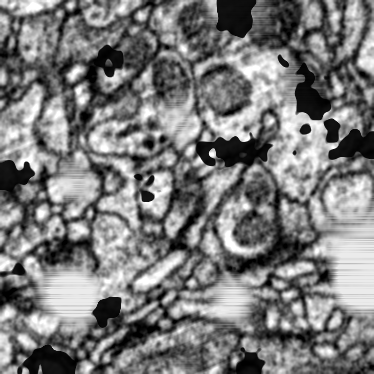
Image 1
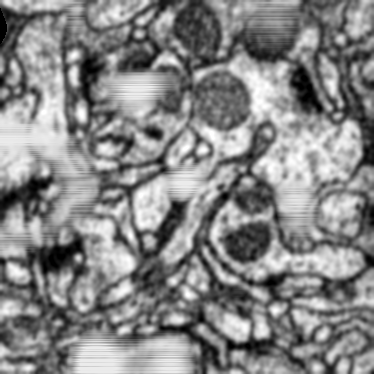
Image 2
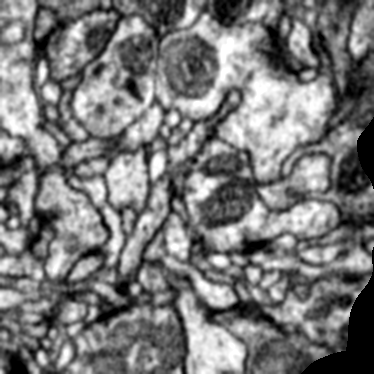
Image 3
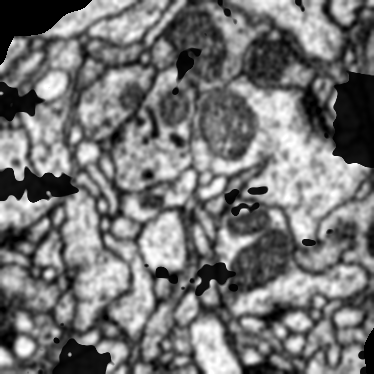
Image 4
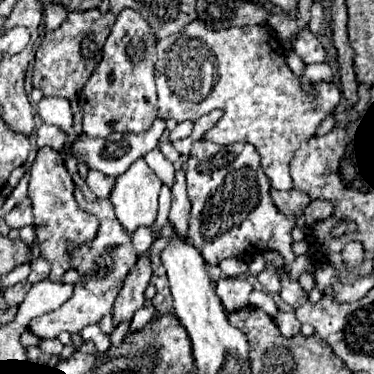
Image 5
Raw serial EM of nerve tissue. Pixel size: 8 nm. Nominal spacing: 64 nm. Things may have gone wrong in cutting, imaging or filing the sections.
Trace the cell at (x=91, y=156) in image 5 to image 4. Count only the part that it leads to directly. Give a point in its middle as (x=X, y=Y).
(x=143, y=208)

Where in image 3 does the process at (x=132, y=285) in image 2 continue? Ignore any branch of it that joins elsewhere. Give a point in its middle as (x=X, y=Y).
(x=87, y=266)

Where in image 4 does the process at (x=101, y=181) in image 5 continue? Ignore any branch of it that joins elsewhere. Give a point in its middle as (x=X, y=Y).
(x=123, y=229)

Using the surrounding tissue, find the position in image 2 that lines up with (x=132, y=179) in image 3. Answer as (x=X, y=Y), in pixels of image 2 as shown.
(x=158, y=211)

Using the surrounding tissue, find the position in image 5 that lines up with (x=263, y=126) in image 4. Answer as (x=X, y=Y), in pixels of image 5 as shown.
(x=226, y=65)

